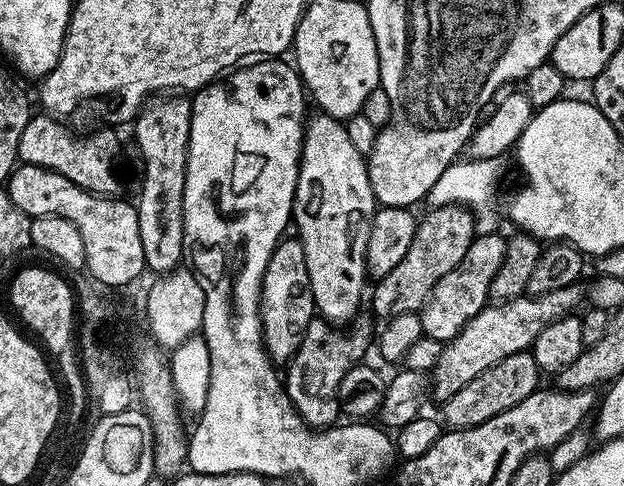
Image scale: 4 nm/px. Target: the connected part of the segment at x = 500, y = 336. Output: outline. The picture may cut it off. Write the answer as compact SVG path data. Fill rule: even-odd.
M579 283L562 286L562 290L550 290L544 296L522 295L516 300L505 304L489 303L453 340L447 341L444 352L430 372L430 392L437 396L440 402L450 399L466 382L470 382L482 370L502 362L515 352L531 349L538 334L550 326L550 322L558 322L562 318L573 315L576 307L585 303L585 293Z

